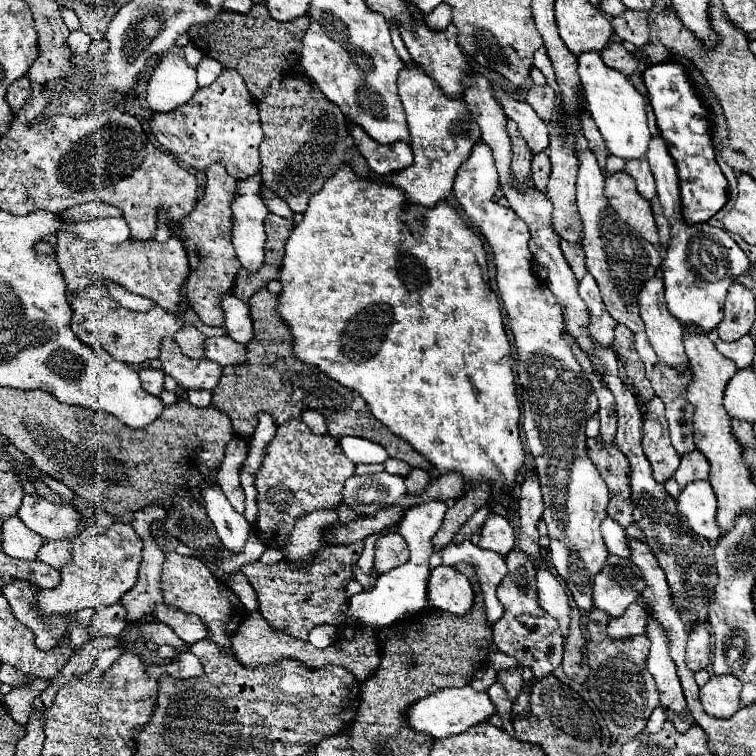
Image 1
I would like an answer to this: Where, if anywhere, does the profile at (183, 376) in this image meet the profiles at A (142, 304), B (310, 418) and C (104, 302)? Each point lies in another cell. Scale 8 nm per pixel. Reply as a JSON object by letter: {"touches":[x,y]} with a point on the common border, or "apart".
{"A":"apart","B":"apart","C":{"touches":[160,344]}}

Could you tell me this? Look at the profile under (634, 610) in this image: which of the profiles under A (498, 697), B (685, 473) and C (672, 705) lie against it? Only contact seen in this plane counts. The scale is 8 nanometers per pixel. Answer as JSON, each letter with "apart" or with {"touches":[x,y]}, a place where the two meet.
{"A":"apart","B":"apart","C":{"touches":[647,624]}}

